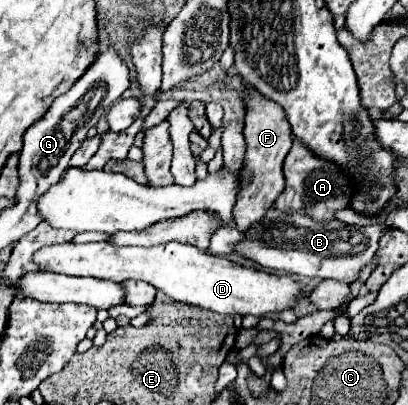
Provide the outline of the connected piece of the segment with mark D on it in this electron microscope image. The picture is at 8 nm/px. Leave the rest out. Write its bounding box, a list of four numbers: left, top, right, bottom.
[34,242,306,316]

